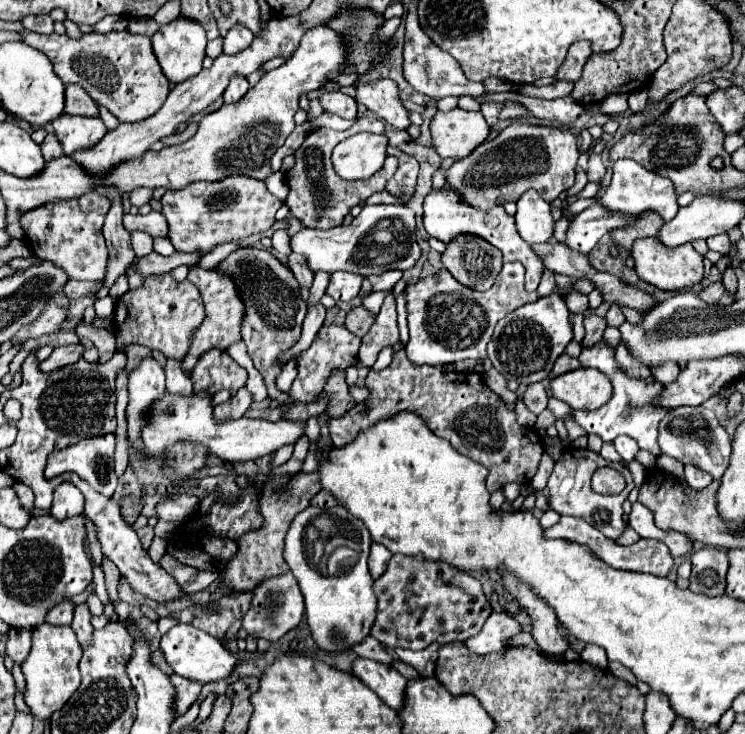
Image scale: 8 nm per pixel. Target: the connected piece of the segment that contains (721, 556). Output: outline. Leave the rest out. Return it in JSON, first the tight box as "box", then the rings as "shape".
{"box":[688,548,728,596],"shape":[[[700,548],[690,556],[692,574],[688,590],[706,594],[706,596],[722,596],[726,586],[726,570],[728,570],[728,552],[720,548]]]}

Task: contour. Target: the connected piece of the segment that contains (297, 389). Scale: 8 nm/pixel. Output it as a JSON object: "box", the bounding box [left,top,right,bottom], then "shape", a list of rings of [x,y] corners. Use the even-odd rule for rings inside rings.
{"box":[292,326,360,404],"shape":[[[322,326],[318,336],[314,338],[312,346],[296,358],[298,376],[292,384],[292,400],[304,402],[304,404],[314,402],[320,396],[320,392],[324,390],[326,380],[330,378],[330,374],[334,370],[346,370],[348,366],[354,366],[358,362],[356,360],[358,348],[360,348],[360,338],[354,336],[352,332],[348,332],[346,326]]]}

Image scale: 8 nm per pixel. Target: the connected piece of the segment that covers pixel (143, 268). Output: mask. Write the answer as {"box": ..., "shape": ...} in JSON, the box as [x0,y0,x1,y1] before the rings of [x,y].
{"box":[136,252,200,276],"shape":[[[156,252],[144,256],[144,258],[138,258],[136,264],[138,264],[138,270],[144,274],[144,276],[150,276],[150,274],[164,274],[164,272],[172,272],[174,268],[178,266],[196,266],[200,262],[200,252],[174,252],[172,256],[160,256]]]}

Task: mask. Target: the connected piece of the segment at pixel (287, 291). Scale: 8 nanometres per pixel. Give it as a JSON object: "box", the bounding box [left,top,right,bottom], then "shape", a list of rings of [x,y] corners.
{"box":[220,248,306,400],"shape":[[[242,248],[232,252],[222,264],[220,270],[228,272],[238,288],[240,296],[244,298],[246,304],[246,316],[242,322],[242,340],[248,346],[248,356],[254,362],[254,368],[262,374],[268,396],[278,400],[282,396],[280,390],[276,390],[276,376],[280,374],[280,368],[274,360],[280,352],[286,352],[292,348],[302,330],[302,322],[306,316],[306,304],[300,298],[300,284],[292,276],[292,272],[280,264],[268,250],[258,250],[258,248]]]}

